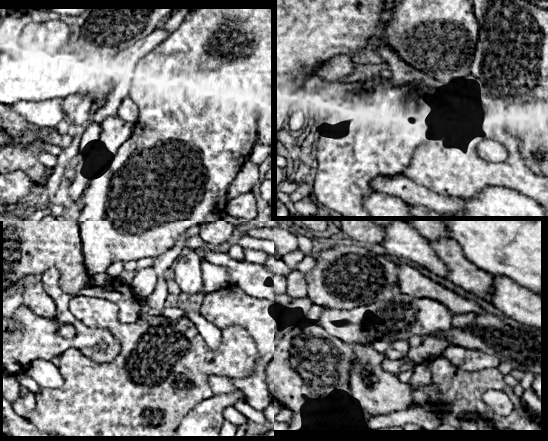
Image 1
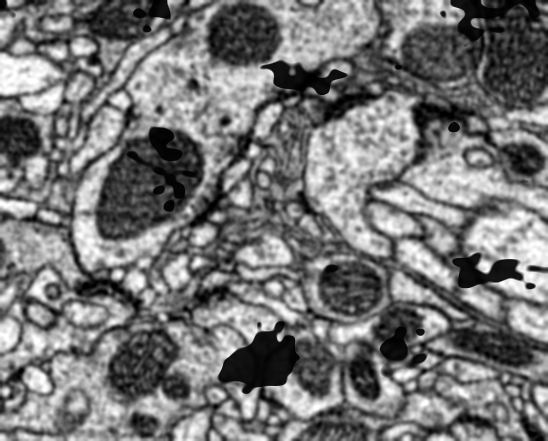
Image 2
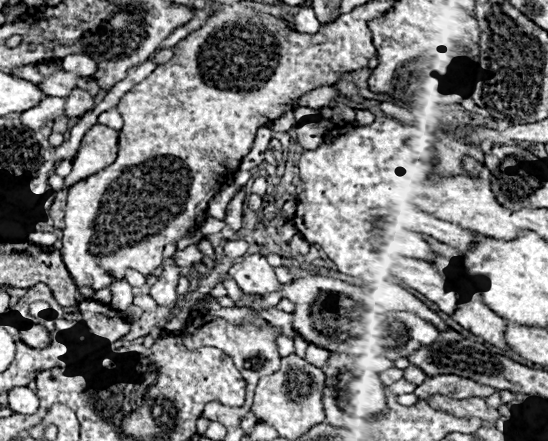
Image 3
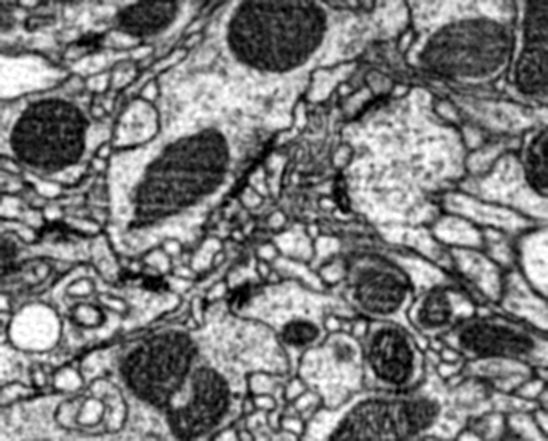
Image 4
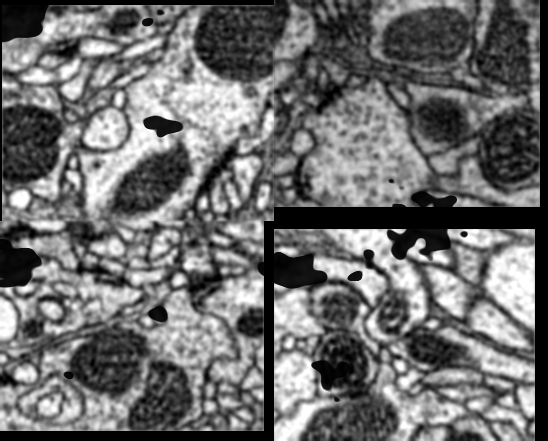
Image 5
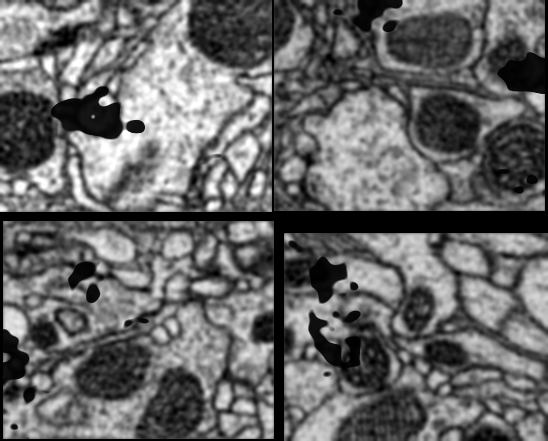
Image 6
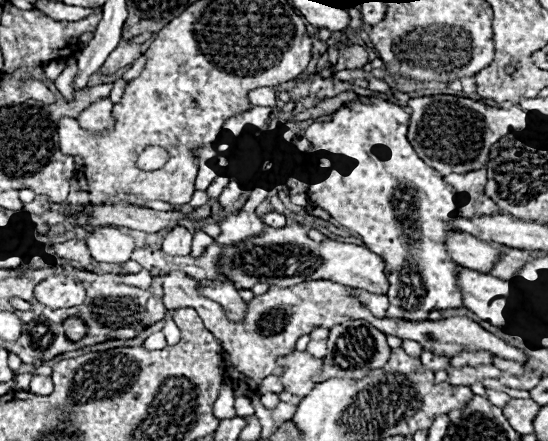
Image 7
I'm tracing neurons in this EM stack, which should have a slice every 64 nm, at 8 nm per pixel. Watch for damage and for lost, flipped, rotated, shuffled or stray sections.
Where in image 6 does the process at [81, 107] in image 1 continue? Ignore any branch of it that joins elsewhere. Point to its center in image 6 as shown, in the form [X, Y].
[112, 50]

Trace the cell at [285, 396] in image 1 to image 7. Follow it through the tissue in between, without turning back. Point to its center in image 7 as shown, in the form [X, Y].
[299, 368]

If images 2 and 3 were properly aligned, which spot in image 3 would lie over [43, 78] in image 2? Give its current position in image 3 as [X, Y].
[36, 97]

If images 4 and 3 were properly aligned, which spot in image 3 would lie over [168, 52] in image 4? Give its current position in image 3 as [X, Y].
[131, 77]

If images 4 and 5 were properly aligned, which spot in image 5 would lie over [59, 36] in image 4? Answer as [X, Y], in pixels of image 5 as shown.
[30, 44]

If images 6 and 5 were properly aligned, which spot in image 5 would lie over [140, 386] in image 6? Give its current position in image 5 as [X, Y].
[127, 378]

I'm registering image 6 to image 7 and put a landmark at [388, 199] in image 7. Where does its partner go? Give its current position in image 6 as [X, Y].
[384, 189]

